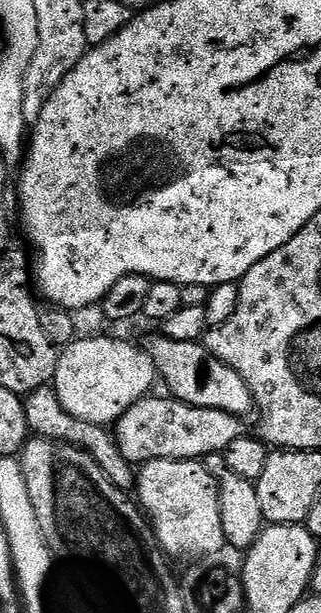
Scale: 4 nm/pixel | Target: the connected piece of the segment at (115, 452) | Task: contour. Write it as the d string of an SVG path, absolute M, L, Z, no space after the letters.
M44 388L35 390L26 395L23 403L28 431L34 432L38 437L68 442L79 450L83 450L105 472L105 476L118 490L134 491L137 486L137 470L132 462L125 460L121 448L115 443L114 433L107 426L98 426L92 422L81 420L69 412L61 404L54 389Z

